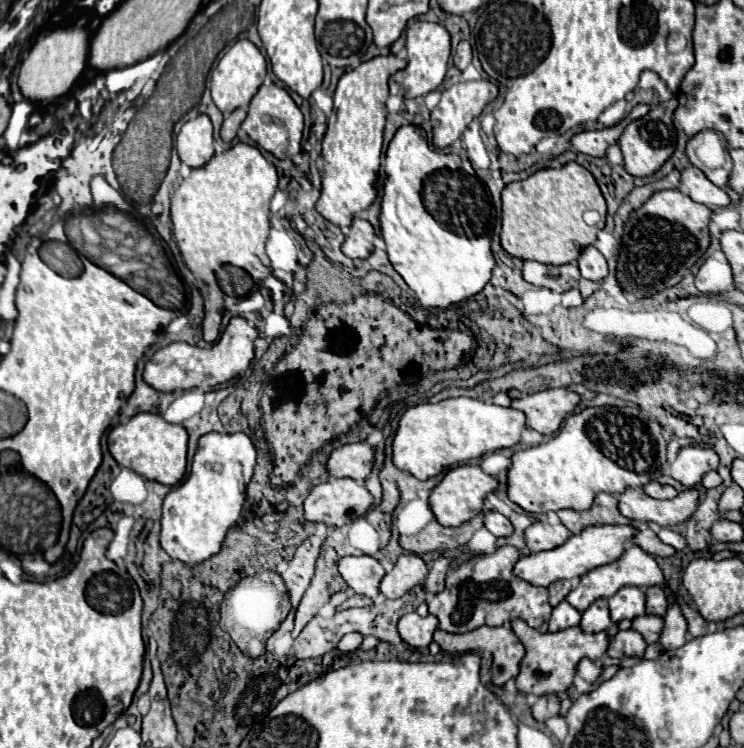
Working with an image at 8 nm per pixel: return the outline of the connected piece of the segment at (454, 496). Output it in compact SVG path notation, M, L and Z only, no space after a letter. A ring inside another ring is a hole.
M460 465L460 467L452 467L444 479L434 487L432 495L430 495L430 507L438 519L440 525L446 525L446 527L458 527L460 523L466 523L468 519L476 517L482 507L484 507L484 499L488 493L496 491L498 487L498 481L496 477L484 473L478 465ZM464 491L470 491L470 497L464 493Z

